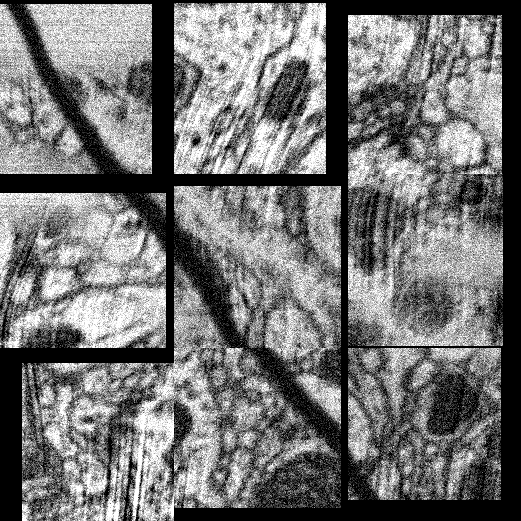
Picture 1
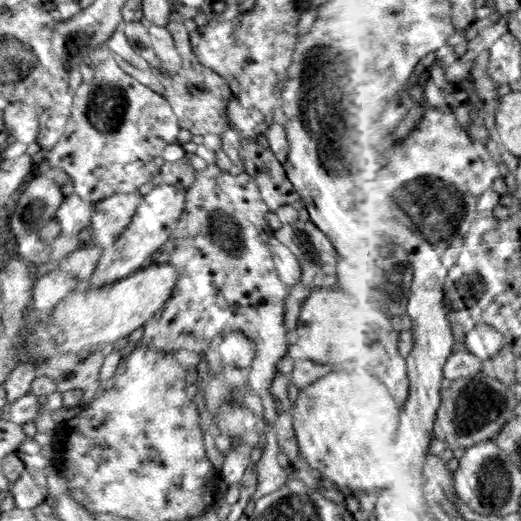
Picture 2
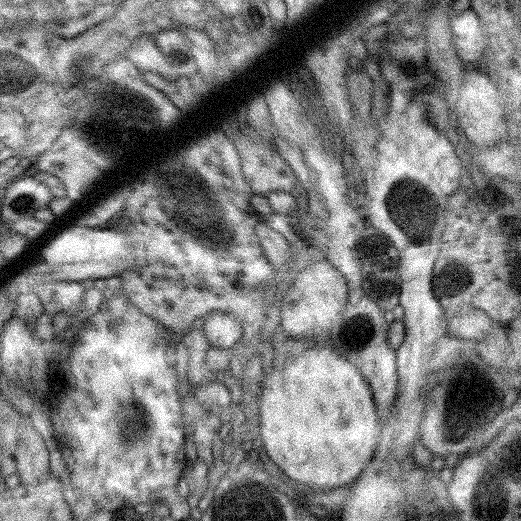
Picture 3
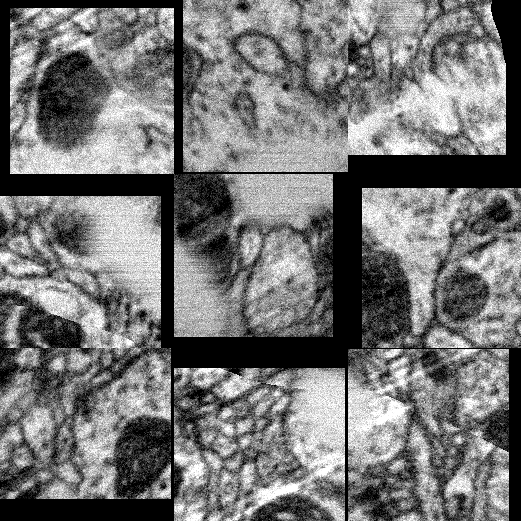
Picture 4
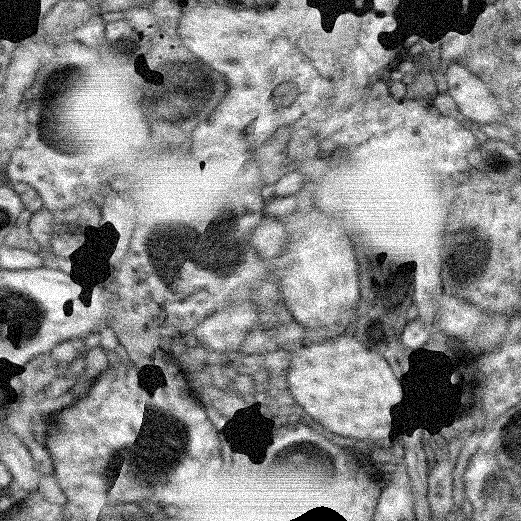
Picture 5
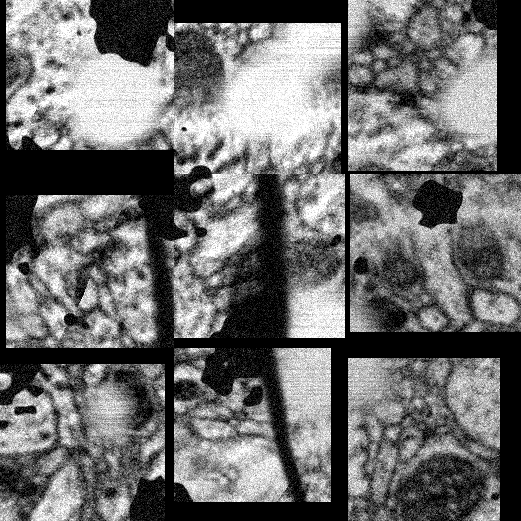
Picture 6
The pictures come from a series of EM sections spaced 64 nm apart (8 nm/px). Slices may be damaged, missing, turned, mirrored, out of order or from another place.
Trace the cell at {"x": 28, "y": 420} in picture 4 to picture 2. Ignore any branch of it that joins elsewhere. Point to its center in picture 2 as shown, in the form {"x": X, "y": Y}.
{"x": 29, "y": 493}

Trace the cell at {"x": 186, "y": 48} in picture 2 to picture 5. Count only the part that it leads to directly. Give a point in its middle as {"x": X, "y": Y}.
{"x": 175, "y": 90}

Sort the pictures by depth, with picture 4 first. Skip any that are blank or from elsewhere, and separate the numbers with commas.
4, 5, 6, 1, 3, 2

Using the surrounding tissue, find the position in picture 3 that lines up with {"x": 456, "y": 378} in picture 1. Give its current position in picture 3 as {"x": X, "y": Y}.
{"x": 466, "y": 358}

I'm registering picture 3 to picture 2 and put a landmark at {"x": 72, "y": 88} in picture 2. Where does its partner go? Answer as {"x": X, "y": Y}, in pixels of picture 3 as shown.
{"x": 78, "y": 102}

